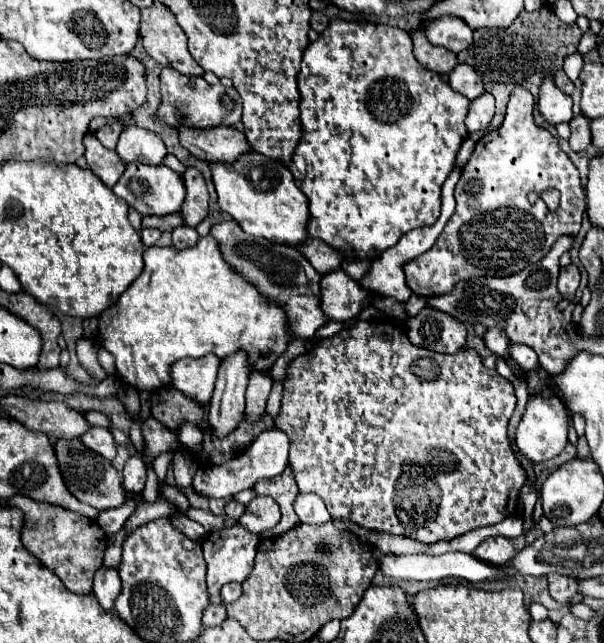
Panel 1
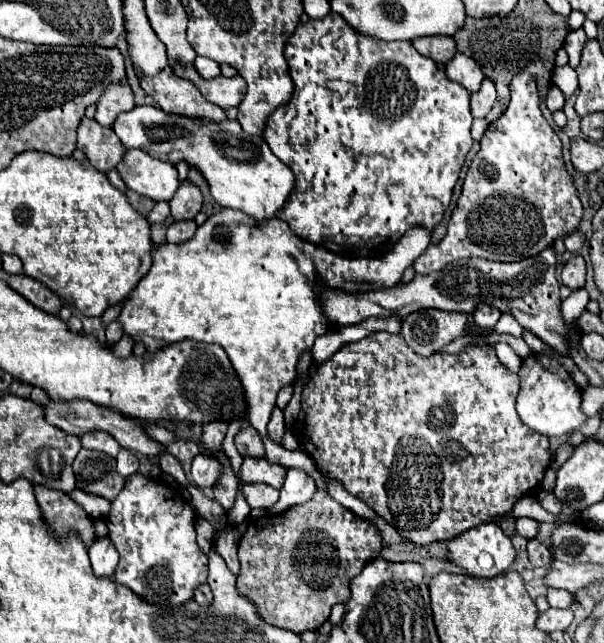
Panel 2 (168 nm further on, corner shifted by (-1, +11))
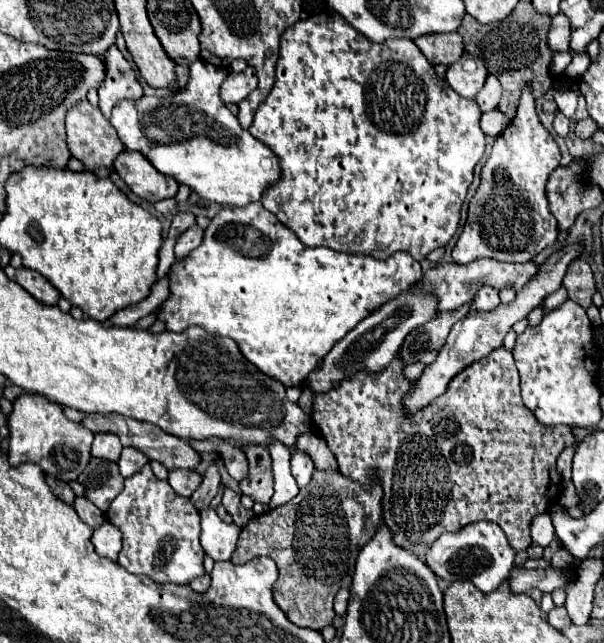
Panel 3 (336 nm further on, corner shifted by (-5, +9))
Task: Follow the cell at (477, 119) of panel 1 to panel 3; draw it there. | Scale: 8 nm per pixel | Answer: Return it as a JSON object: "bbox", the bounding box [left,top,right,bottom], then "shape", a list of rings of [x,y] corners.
{"bbox":[476,74,502,112],"shape":[[[490,74],[490,76],[486,78],[484,88],[482,88],[482,90],[478,92],[478,96],[476,96],[476,102],[478,102],[480,110],[482,110],[482,112],[490,112],[490,110],[494,110],[494,108],[498,106],[500,94],[502,94],[502,86],[500,86],[500,82]]]}

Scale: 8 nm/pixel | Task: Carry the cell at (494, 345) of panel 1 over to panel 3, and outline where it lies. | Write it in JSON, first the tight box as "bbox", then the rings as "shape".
{"bbox":[474,286,500,310],"shape":[[[482,286],[474,296],[474,308],[476,310],[494,310],[500,304],[498,290],[492,286]]]}

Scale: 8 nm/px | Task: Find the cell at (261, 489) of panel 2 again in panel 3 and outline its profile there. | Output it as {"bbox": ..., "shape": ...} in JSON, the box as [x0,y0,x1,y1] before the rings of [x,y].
{"bbox":[240,446,274,502],"shape":[[[248,446],[244,450],[248,458],[248,478],[240,482],[242,494],[254,498],[254,502],[268,502],[274,488],[274,478],[272,478],[272,458],[270,452],[262,446]]]}

